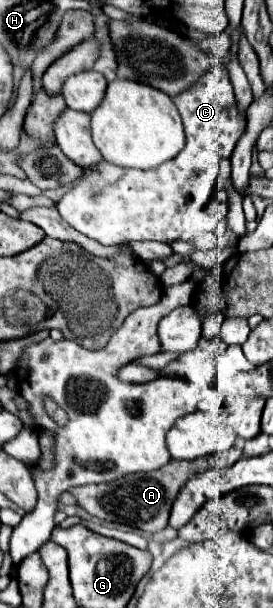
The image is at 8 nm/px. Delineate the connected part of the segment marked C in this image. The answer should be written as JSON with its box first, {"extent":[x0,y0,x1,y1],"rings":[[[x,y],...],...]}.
{"extent":[58,65,246,245],"rings":[[[214,65],[190,91],[174,97],[174,103],[182,115],[182,123],[186,129],[186,147],[170,161],[158,165],[156,169],[142,171],[142,169],[128,169],[128,167],[114,167],[114,163],[106,163],[104,159],[92,167],[84,167],[78,183],[64,193],[58,201],[58,211],[64,221],[68,221],[78,233],[102,243],[102,245],[120,245],[130,241],[174,241],[182,235],[182,213],[186,203],[194,195],[194,191],[206,191],[216,187],[218,179],[218,163],[232,155],[238,139],[244,133],[246,121],[238,109],[238,101],[234,95],[234,87],[230,83],[230,75],[226,67]]]}

